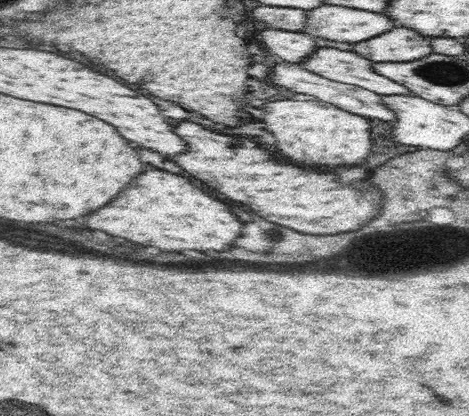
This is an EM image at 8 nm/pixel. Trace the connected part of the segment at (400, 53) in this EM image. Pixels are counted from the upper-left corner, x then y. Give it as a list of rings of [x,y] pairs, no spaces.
[[[392,28],[382,36],[354,44],[354,52],[372,62],[410,62],[432,54],[430,42],[414,30]]]

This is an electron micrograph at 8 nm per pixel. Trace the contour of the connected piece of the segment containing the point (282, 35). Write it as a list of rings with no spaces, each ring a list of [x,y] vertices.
[[[262,30],[258,36],[272,54],[291,63],[301,64],[302,60],[310,56],[310,52],[316,48],[314,40],[300,32]]]

